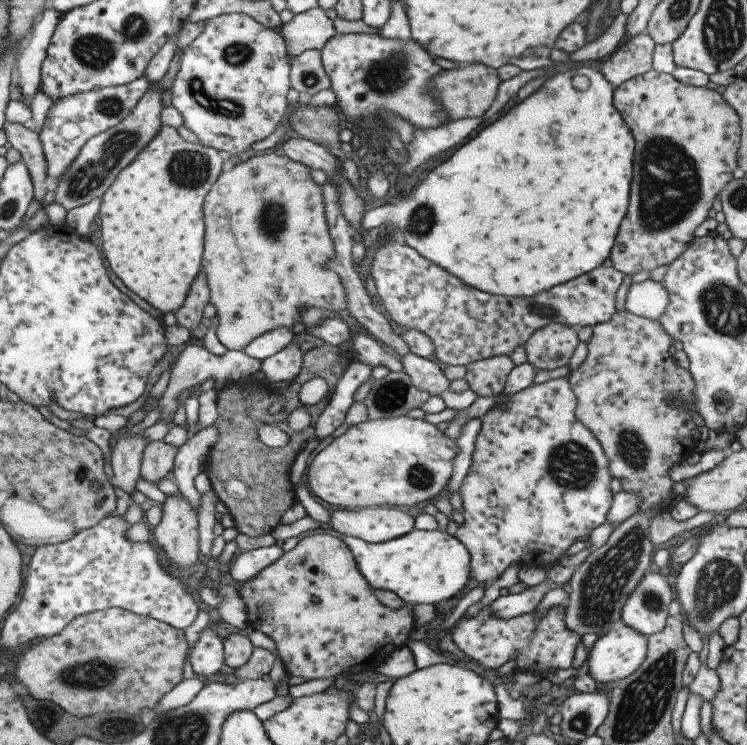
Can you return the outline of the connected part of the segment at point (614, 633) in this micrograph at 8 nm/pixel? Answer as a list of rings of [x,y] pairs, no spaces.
[[[618,624],[593,643],[586,675],[605,686],[629,676],[643,662],[647,640],[637,630]]]

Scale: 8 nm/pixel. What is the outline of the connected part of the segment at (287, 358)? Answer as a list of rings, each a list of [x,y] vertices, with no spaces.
[[[293,342],[286,349],[274,354],[263,361],[262,372],[272,382],[279,380],[293,380],[301,368],[303,362],[303,350],[299,342]]]

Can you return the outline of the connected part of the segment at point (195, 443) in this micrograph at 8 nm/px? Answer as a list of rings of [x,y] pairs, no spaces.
[[[214,425],[205,430],[193,432],[193,436],[180,447],[174,462],[172,479],[197,511],[201,508],[201,498],[203,498],[195,486],[195,478],[202,471],[199,459],[201,456],[207,457],[209,452],[218,446],[221,438],[222,430],[215,428]]]

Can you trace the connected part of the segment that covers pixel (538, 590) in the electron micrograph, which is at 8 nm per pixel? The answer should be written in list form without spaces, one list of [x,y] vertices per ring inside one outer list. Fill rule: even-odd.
[[[543,580],[543,582],[528,587],[523,592],[500,595],[492,604],[493,616],[503,618],[503,620],[511,620],[511,618],[534,612],[547,592],[549,592],[549,586],[546,580]]]

